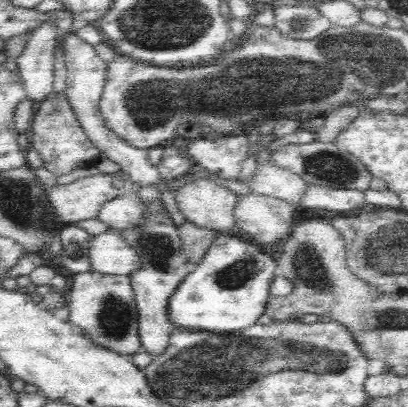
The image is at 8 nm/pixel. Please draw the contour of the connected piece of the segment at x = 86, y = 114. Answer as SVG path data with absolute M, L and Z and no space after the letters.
M70 30L64 37L63 52L67 71L64 92L74 110L78 125L84 130L88 140L98 148L100 154L110 161L118 163L130 176L132 182L139 183L140 186L160 183L158 168L152 165L148 159L148 149L138 149L126 143L122 137L105 124L103 116L100 115L98 101L102 95L102 87L104 87L106 62L96 52L95 47L82 41L76 32Z

